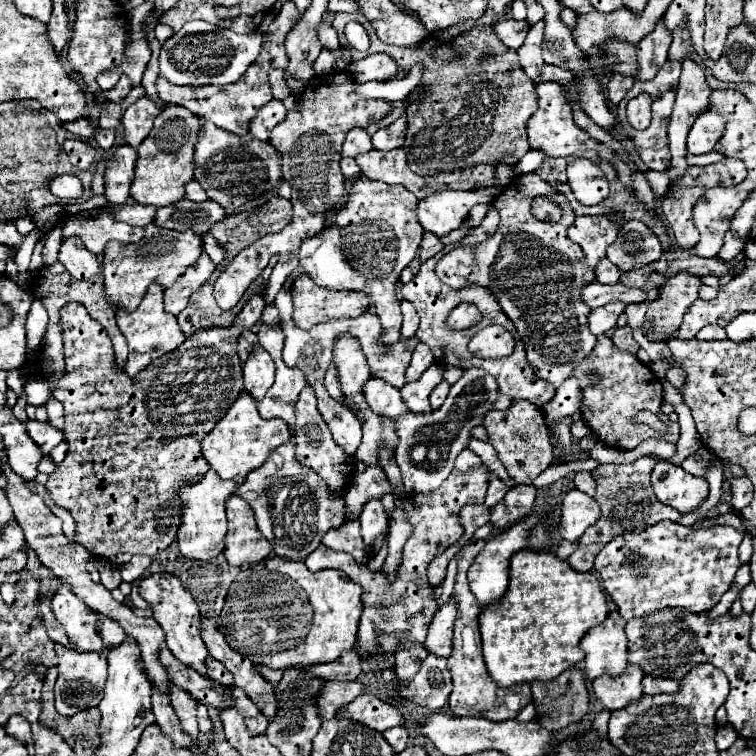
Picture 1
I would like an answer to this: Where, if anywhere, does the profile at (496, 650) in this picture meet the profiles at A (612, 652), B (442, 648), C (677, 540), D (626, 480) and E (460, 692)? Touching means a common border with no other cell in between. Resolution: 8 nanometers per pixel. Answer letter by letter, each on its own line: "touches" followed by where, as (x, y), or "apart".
A: touches (586, 633)
B: apart
C: touches (600, 584)
D: touches (576, 570)
E: touches (483, 657)

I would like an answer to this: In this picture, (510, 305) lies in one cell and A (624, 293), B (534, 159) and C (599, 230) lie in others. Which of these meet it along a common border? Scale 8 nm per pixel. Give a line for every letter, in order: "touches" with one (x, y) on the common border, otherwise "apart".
A: touches (581, 298)
B: touches (529, 171)
C: touches (578, 244)

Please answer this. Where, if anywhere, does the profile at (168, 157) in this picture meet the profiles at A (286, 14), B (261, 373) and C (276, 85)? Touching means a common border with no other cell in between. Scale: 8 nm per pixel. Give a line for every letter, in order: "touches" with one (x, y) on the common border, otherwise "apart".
A: touches (187, 108)
B: apart
C: apart

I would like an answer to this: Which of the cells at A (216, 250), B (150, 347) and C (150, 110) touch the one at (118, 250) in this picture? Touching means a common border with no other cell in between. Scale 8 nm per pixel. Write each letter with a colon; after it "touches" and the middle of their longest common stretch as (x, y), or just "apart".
A: touches (202, 243)
B: touches (142, 296)
C: apart

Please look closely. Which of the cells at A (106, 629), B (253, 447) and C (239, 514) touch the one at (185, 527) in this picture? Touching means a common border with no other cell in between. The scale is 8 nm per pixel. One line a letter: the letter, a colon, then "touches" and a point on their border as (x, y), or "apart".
A: apart
B: touches (223, 477)
C: touches (226, 521)

